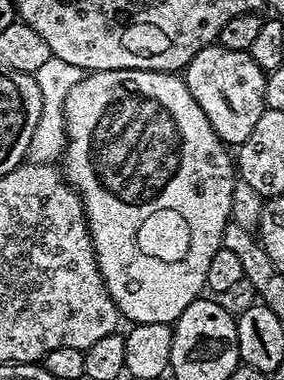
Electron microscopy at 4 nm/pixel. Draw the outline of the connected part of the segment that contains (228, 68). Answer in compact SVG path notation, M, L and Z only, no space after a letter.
M217 44L206 46L185 68L184 77L188 92L200 104L204 116L208 116L208 124L216 132L220 141L237 148L248 136L252 136L252 128L256 128L256 120L266 110L264 100L264 84L267 71L252 60L245 50L233 50Z

